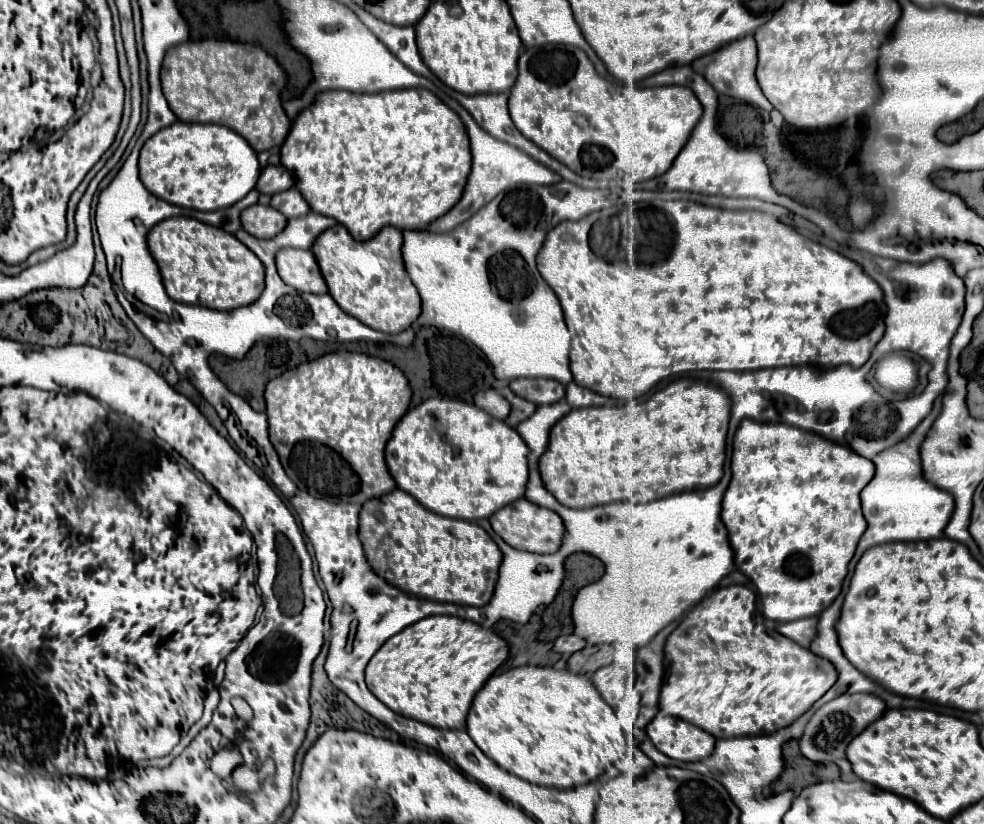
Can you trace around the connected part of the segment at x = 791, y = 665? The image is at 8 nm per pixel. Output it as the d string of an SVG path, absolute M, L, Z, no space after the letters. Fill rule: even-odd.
M730 585L730 587L722 587L716 589L710 597L704 597L692 611L688 611L680 625L670 633L666 647L664 647L664 669L666 669L666 681L662 685L660 691L660 711L664 715L670 717L680 717L708 733L712 733L716 739L720 737L740 737L740 735L764 735L764 733L774 733L782 727L788 727L792 721L796 721L802 713L806 713L838 679L838 673L834 669L834 665L828 659L822 659L818 655L814 655L810 649L800 647L798 643L794 643L792 639L784 637L782 633L778 633L776 629L768 629L762 621L762 615L756 609L756 595L752 589L744 587L744 585Z

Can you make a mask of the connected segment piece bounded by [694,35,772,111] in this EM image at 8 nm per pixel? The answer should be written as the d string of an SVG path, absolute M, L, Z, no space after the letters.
M754 35L736 39L736 41L720 47L718 51L708 53L708 55L696 59L696 61L694 61L694 69L696 69L696 73L700 73L718 93L728 95L728 97L734 97L734 99L738 99L738 101L744 101L744 103L748 103L748 105L754 105L754 107L772 111L772 105L770 105L770 101L764 97L764 93L760 91L758 81L756 81L756 75L754 75L754 71L756 71L756 43L754 43Z

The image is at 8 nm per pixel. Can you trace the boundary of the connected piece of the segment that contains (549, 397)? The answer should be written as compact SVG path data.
M512 379L510 389L536 405L546 405L546 403L556 403L564 399L564 385L554 381L554 379Z

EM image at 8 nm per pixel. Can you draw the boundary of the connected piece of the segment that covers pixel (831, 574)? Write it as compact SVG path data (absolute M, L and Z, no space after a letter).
M744 419L740 423L740 427L734 435L732 481L730 481L730 485L726 489L726 495L724 495L724 501L722 501L722 521L728 529L728 543L734 551L734 563L744 575L748 575L756 583L758 591L762 593L764 615L766 617L770 617L774 621L780 621L780 623L788 623L788 621L820 615L824 609L828 609L828 605L832 605L832 601L842 591L842 583L844 583L844 577L848 573L848 563L850 563L850 559L856 551L860 535L866 529L866 519L864 519L862 509L860 509L860 491L872 481L874 473L876 473L876 467L870 459L860 457L850 447L828 441L828 439L816 435L816 433L808 433L808 431L790 427L786 423L762 423L762 421L754 421L754 419Z

